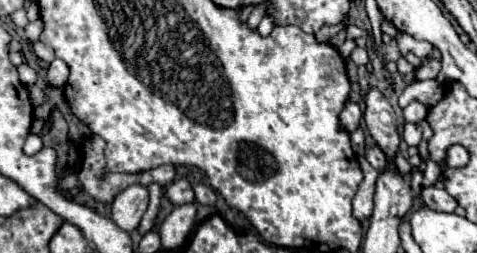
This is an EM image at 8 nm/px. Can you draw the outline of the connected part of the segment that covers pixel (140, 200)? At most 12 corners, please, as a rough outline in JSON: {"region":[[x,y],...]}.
{"region":[[136,184],[112,204],[112,220],[134,232],[148,208],[148,188]]}

